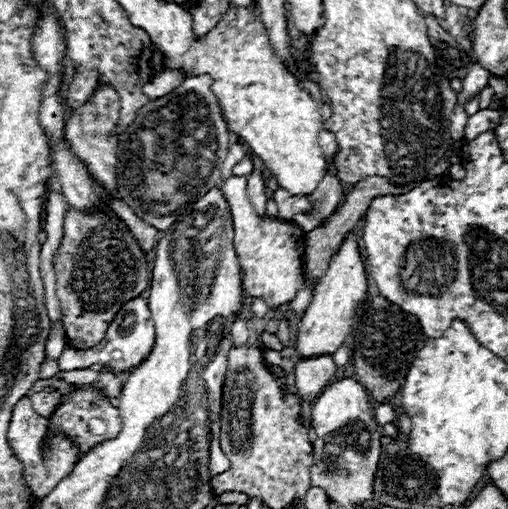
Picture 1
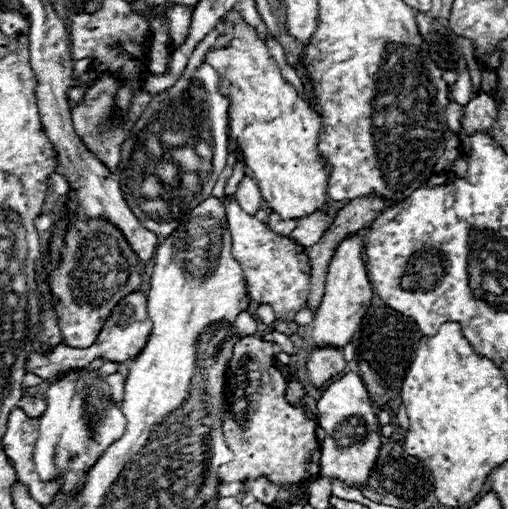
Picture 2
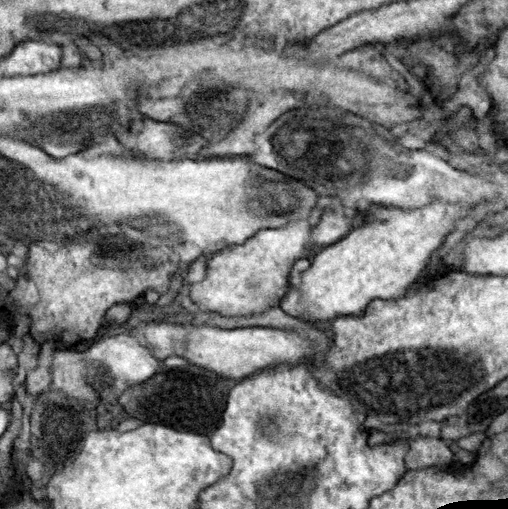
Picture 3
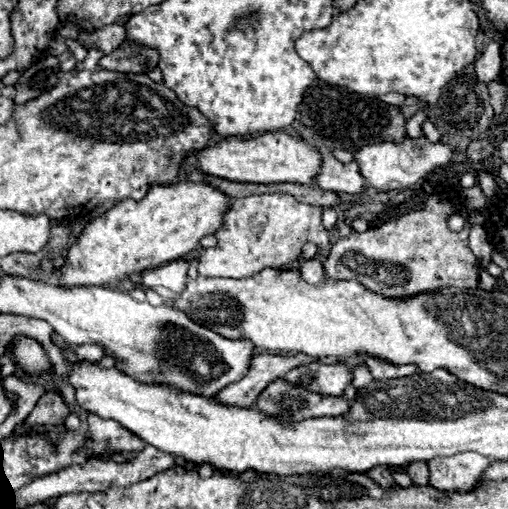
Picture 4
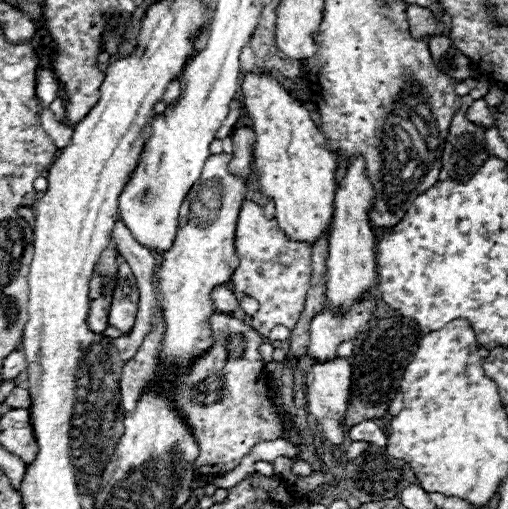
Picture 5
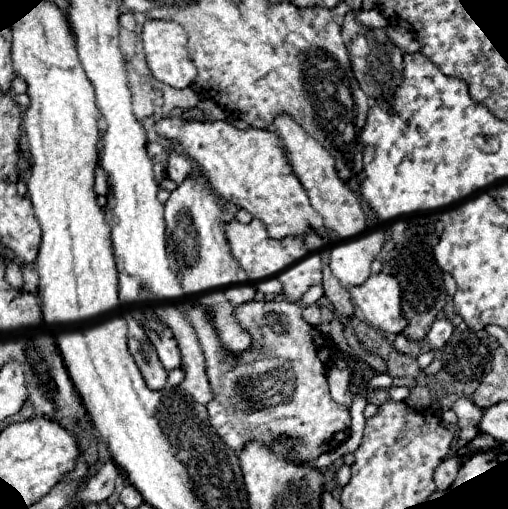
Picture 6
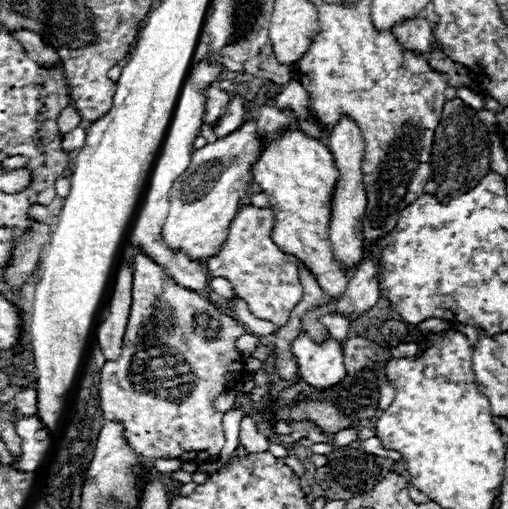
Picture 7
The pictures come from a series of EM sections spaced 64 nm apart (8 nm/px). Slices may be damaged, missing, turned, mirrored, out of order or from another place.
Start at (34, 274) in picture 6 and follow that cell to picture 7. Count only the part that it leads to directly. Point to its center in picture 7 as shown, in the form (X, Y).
(75, 139)

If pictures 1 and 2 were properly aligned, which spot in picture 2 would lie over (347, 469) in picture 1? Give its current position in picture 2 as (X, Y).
(354, 465)

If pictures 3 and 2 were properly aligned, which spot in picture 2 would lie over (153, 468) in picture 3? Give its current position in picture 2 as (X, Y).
(444, 396)

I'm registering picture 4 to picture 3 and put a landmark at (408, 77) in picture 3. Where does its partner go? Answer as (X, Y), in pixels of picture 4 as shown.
(84, 417)

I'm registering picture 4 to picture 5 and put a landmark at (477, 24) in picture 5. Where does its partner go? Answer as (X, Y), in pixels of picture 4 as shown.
(5, 53)

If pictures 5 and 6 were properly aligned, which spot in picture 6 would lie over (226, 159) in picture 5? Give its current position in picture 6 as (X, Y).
(179, 198)

